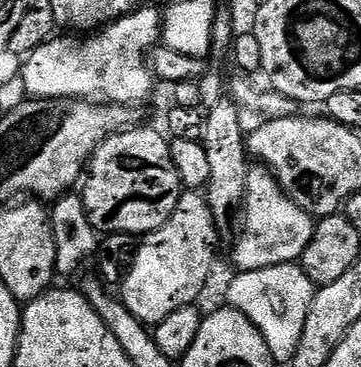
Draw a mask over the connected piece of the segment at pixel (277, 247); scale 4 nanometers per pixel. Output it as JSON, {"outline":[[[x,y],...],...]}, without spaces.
{"outline":[[[251,166],[247,169],[247,206],[243,209],[243,223],[239,229],[239,235],[235,237],[231,260],[236,264],[239,272],[249,270],[265,270],[269,266],[281,266],[302,261],[305,254],[305,246],[315,233],[316,221],[297,202],[293,202],[283,188],[275,180],[274,174],[262,166]]]}

